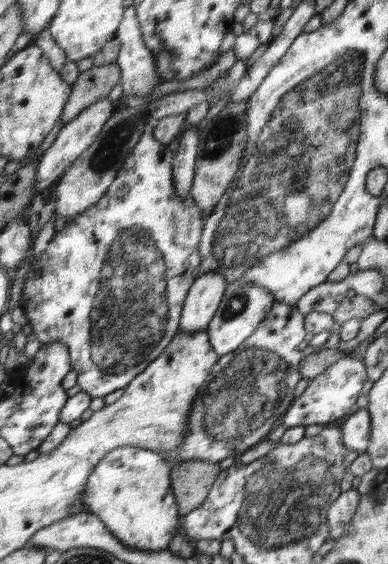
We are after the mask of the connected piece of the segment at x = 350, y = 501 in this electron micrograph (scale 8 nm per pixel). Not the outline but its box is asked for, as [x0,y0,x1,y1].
[326,490,360,540]

